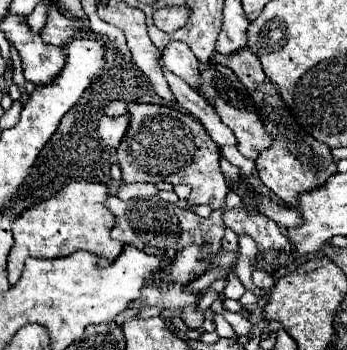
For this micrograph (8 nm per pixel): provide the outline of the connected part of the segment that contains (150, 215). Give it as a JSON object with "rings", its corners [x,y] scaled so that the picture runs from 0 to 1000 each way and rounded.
{"rings":[[[660,546],[654,569],[648,569],[648,591],[614,603],[597,626],[573,620],[556,603],[533,603],[522,591],[510,591],[504,580],[470,574],[452,557],[429,563],[429,569],[378,569],[378,574],[349,574],[331,557],[308,563],[303,574],[308,597],[331,614],[331,649],[320,660],[326,683],[343,683],[354,700],[383,700],[429,729],[499,746],[510,723],[522,723],[539,700],[597,700],[597,711],[608,711],[608,723],[625,723],[637,711],[637,683],[643,683],[643,609],[648,597],[666,591],[689,591],[695,569],[683,551]]]}

